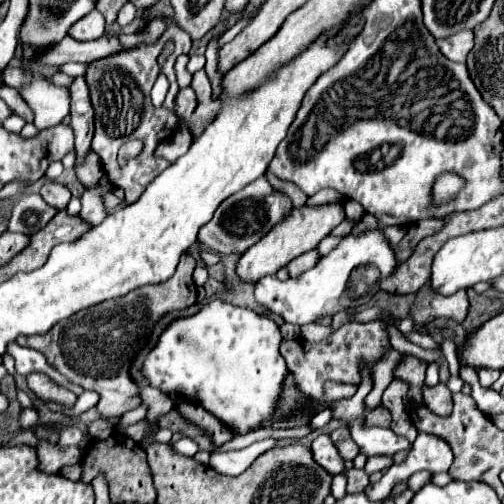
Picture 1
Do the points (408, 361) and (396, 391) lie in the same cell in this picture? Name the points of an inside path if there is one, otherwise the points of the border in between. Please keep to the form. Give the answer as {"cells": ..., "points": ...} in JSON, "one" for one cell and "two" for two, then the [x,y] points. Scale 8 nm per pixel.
{"cells":"two","points":[[394,377],[400,378],[401,380],[404,380],[405,382],[407,382],[407,384],[409,384],[408,397],[409,400],[411,400],[411,402]]}

